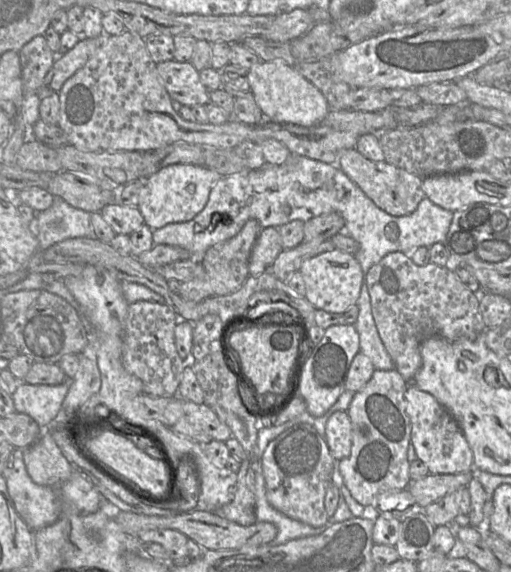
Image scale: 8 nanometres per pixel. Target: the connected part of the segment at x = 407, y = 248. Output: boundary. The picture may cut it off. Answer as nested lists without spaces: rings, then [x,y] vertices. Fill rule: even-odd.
[[[292,153],[283,164],[265,164],[259,169],[246,169],[222,177],[212,186],[208,202],[193,219],[154,229],[152,238],[154,245],[184,248],[191,254],[188,260],[201,262],[210,247],[238,234],[250,219],[256,219],[262,229],[269,226],[278,228],[293,220],[306,222],[330,212],[338,212],[344,218],[344,231],[359,243],[359,250],[354,256],[361,266],[363,282],[357,301],[359,314],[354,325],[359,335],[360,351],[372,361],[376,370],[392,370],[394,362],[379,336],[372,315],[366,275],[388,253],[410,254],[418,247],[429,248],[435,243],[445,242],[454,212],[439,207],[429,198],[424,197],[409,215],[392,216],[377,207],[337,164]],[[284,205],[290,206],[289,215],[282,211]]]

